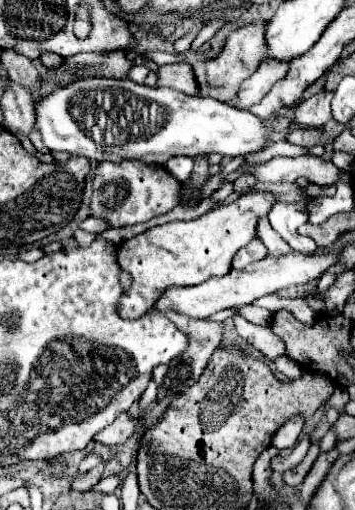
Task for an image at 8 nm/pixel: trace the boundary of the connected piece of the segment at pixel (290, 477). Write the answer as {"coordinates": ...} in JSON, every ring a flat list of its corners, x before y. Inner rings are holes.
{"coordinates":[[311,443,311,447,309,447,305,459,303,459,299,465,295,465,293,469,289,469,289,471,283,473,283,481,285,481,287,485,299,485,299,483,305,479,305,475,309,473,309,469,311,469,311,465,313,465,313,461,317,459,319,453,321,453,319,443]]}

